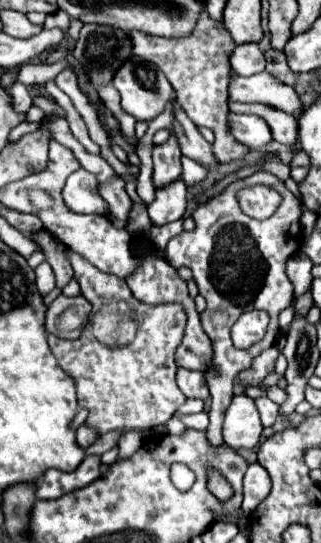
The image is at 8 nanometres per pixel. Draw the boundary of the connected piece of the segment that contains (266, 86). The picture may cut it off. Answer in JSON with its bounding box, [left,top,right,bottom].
[229,72,303,116]

